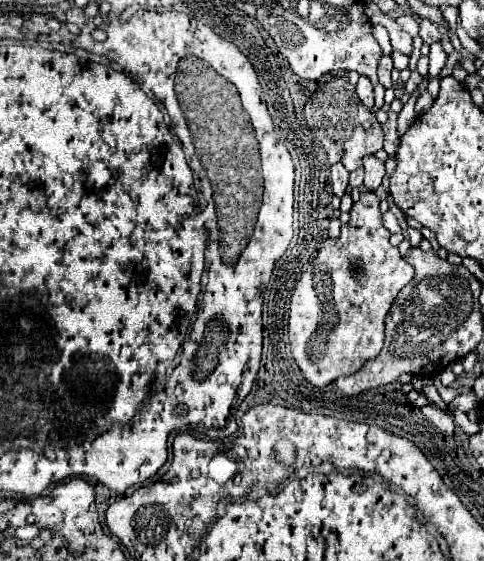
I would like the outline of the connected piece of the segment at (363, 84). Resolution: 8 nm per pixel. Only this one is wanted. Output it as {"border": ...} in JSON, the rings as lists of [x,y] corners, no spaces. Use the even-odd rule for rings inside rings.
{"border":[[[361,76],[357,82],[357,94],[361,98],[361,102],[371,110],[373,108],[373,84],[367,76]]]}

